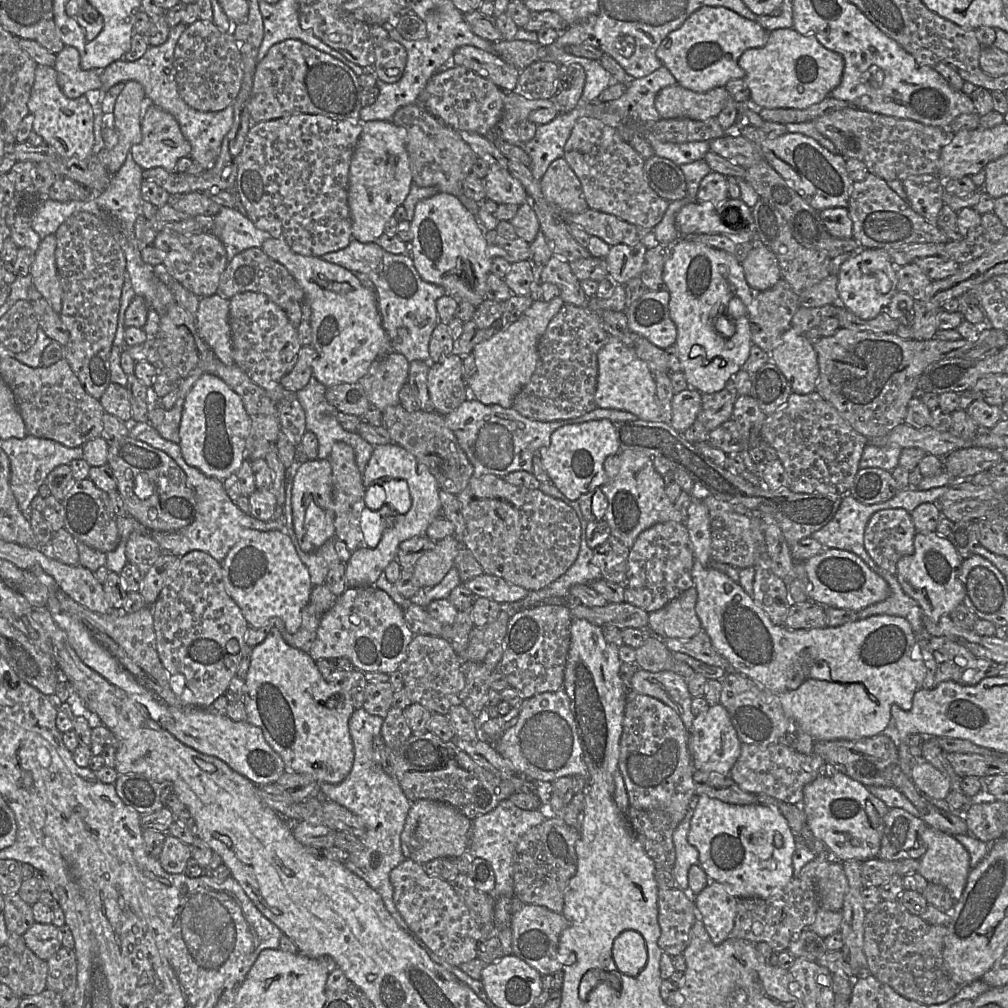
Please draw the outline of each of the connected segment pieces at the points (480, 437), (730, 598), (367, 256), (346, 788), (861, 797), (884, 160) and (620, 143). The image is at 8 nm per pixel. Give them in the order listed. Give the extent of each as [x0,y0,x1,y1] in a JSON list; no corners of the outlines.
[[444,392,638,477],[692,560,925,740],[320,239,446,365],[320,708,414,934],[801,775,889,862],[811,108,950,181],[564,117,669,230]]

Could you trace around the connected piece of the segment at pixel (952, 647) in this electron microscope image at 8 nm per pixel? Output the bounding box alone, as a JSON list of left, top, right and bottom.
[929,637,994,686]

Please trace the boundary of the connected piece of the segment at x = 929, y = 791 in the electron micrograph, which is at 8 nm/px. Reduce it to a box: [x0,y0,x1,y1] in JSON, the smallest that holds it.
[910,763,952,799]

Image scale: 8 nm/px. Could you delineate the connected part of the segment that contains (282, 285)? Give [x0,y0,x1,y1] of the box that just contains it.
[217,248,304,310]

